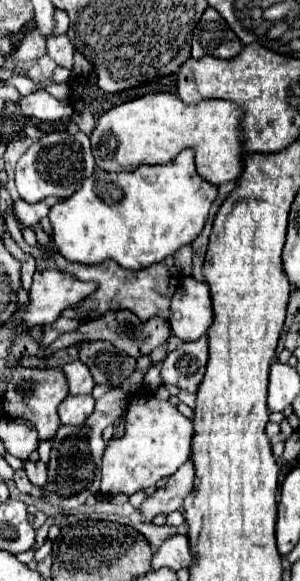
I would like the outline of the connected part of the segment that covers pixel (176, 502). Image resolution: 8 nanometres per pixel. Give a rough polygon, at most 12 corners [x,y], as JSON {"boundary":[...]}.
{"boundary":[[192,458],[140,506],[144,522],[182,510],[194,484]]}

